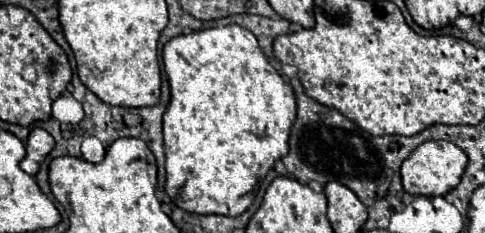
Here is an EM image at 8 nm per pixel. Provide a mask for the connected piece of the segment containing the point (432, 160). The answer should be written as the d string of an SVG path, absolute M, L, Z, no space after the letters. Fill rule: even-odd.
M428 140L420 144L402 164L400 172L402 172L404 190L414 196L444 196L458 186L466 164L468 156L462 148L454 146L448 140Z

